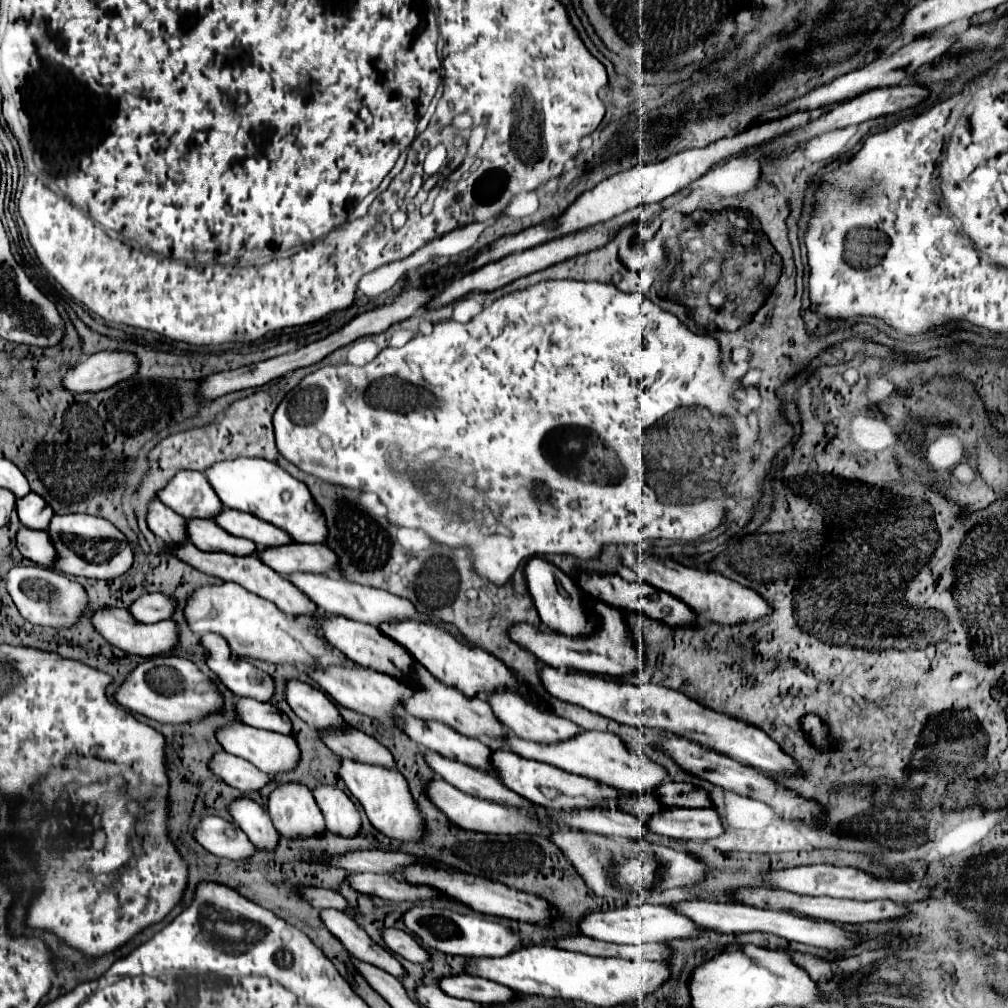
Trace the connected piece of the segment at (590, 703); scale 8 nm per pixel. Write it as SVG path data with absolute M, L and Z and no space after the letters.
M543 666L541 680L547 692L559 700L579 704L591 712L597 712L601 716L607 716L611 720L617 720L619 724L639 726L639 728L655 728L665 734L677 734L683 738L689 738L709 750L715 750L723 756L737 758L739 762L763 770L763 772L775 772L775 774L787 774L787 776L801 776L801 768L797 762L787 756L781 746L771 740L765 732L759 728L745 724L741 720L735 720L731 716L719 714L711 708L705 708L697 704L695 700L687 698L681 692L675 692L671 688L655 686L655 684L621 684L615 680L607 680L593 674L563 674L551 666Z

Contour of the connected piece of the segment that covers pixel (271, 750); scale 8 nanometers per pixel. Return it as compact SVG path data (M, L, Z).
M245 724L227 726L227 728L219 730L217 740L229 754L245 758L247 762L251 762L253 766L257 766L259 770L269 772L269 774L291 772L299 766L299 760L301 760L301 750L299 750L299 744L293 736L285 736L285 734L269 732L269 730L257 730L257 728L245 726Z

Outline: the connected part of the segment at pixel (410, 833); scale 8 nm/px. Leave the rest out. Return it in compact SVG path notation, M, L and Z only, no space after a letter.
M341 760L341 780L351 790L351 794L361 802L369 822L387 838L399 842L419 842L427 836L425 816L421 814L419 804L409 792L407 780L397 770L385 770L381 766L369 766L353 760Z

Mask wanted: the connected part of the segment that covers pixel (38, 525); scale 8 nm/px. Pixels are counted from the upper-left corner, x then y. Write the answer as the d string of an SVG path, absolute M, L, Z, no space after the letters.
M29 492L25 498L17 500L17 514L25 528L47 530L53 510L49 508L49 504L45 504L45 500L41 500L41 496L37 496L35 492Z

